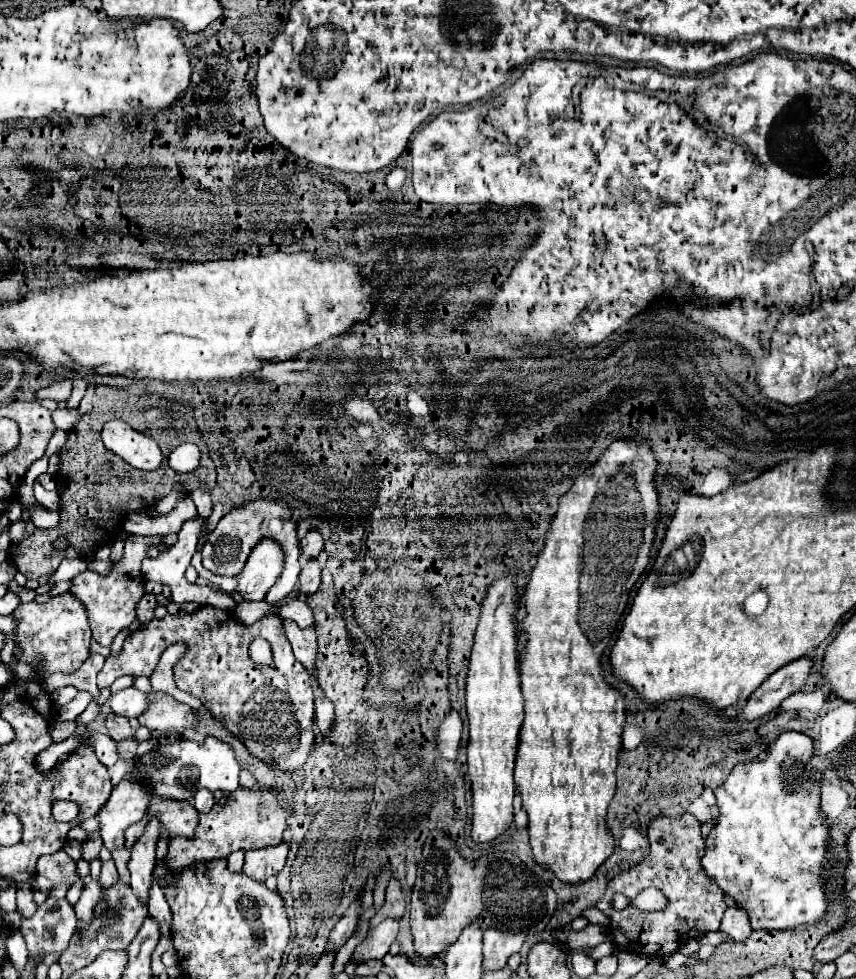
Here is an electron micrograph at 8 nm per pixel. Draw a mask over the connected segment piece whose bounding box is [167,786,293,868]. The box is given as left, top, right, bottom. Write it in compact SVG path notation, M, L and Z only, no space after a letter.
M239 786L235 792L227 794L225 804L215 804L209 814L199 814L199 828L195 828L195 836L191 840L183 840L183 836L169 840L167 864L171 864L171 868L187 868L187 864L207 864L207 860L225 858L235 850L279 844L289 826L287 820L293 816L293 806L289 802L281 802L279 796L281 792L273 788Z

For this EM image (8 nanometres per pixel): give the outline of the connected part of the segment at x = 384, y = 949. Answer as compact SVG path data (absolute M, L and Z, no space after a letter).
M395 918L383 920L379 926L371 928L369 934L365 936L365 940L355 948L353 960L357 960L357 962L365 962L371 958L381 960L389 952L389 946L397 938L397 932L399 932L399 920L395 920Z

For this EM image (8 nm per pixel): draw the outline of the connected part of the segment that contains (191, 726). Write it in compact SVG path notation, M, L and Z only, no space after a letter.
M153 692L151 706L139 716L141 726L163 732L163 734L183 734L185 730L195 730L199 726L199 716L187 706L177 702L173 696L163 692Z

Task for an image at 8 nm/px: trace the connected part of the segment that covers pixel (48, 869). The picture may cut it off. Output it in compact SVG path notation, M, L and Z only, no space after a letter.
M63 849L51 856L41 856L41 862L37 860L37 872L43 872L43 876L51 878L54 884L57 882L65 882L67 884L74 884L75 876L75 862L65 854Z

